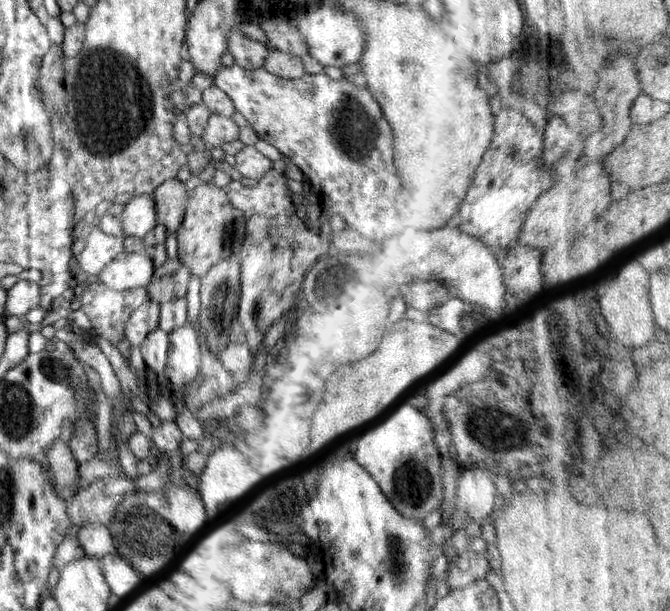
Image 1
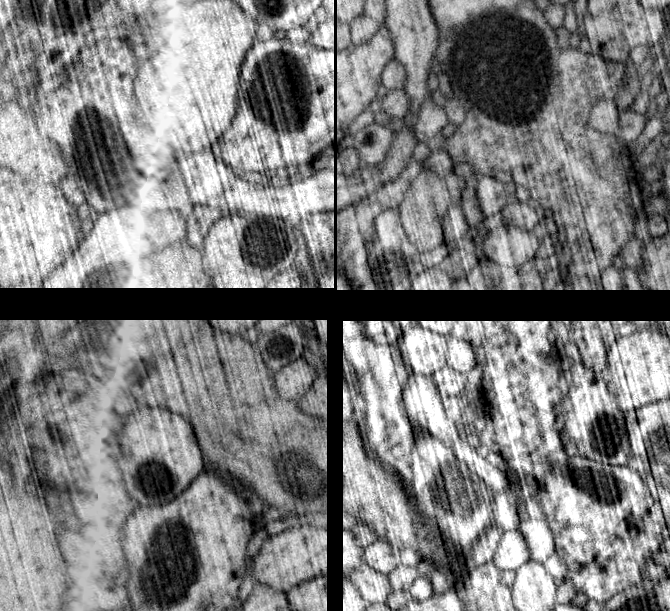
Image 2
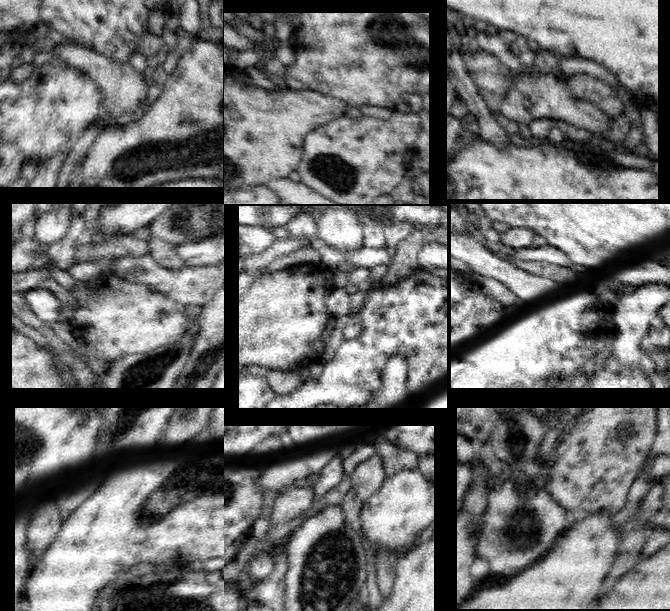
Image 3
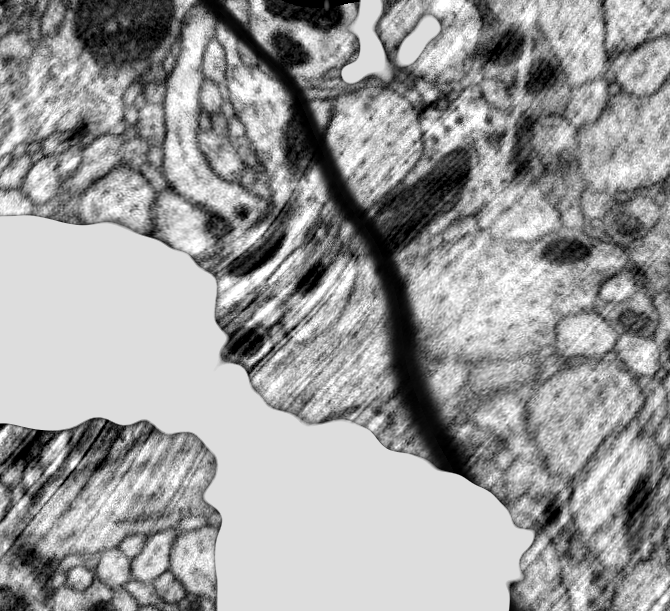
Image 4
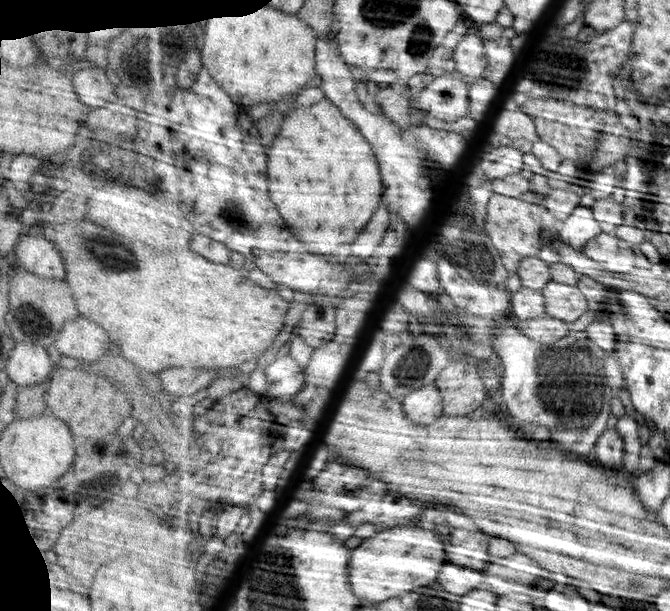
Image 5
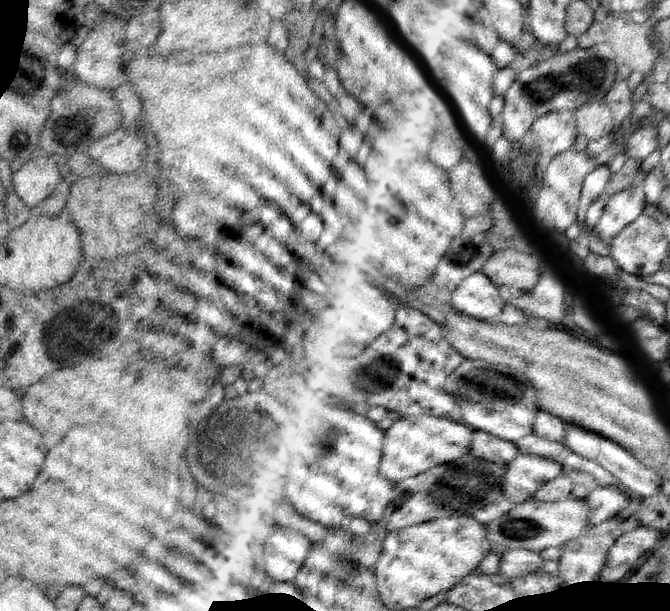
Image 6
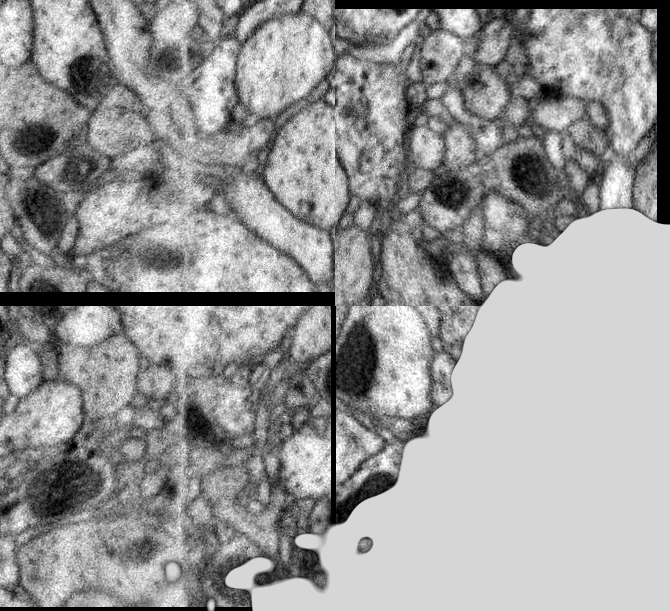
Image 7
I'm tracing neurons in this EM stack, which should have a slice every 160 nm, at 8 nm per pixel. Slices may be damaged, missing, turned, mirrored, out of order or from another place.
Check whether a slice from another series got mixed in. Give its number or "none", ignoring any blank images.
3

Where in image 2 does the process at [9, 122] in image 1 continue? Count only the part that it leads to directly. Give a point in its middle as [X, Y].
[615, 22]

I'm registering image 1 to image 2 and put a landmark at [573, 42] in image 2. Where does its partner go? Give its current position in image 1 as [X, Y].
[58, 55]

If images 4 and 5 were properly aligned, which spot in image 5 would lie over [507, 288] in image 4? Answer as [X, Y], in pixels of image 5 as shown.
[151, 298]

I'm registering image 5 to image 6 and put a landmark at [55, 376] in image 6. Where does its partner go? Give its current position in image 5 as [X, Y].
[77, 525]

